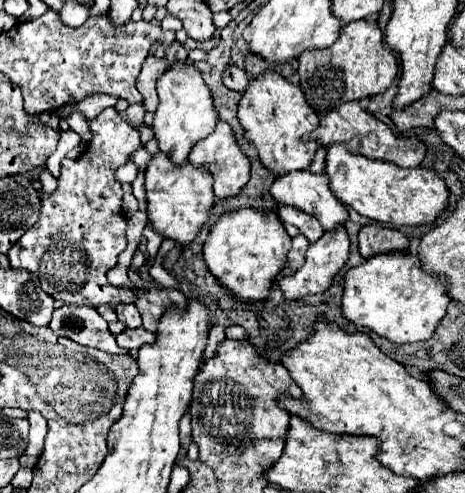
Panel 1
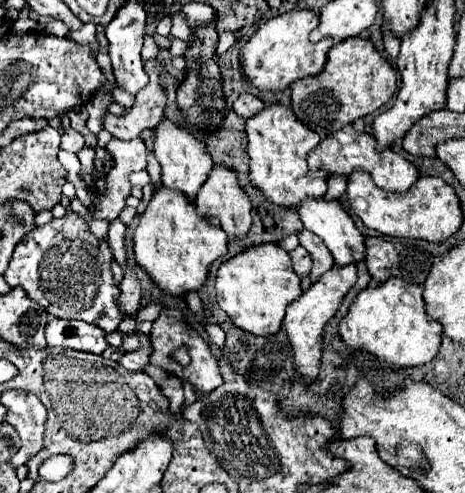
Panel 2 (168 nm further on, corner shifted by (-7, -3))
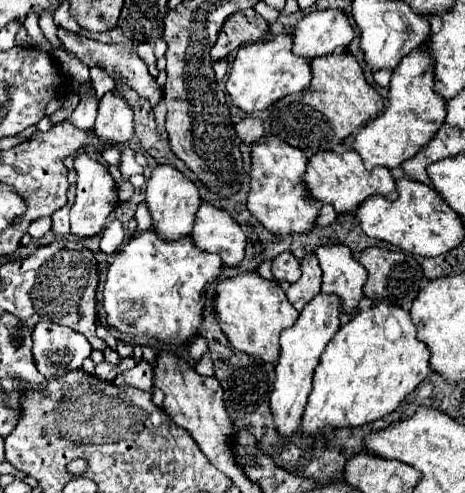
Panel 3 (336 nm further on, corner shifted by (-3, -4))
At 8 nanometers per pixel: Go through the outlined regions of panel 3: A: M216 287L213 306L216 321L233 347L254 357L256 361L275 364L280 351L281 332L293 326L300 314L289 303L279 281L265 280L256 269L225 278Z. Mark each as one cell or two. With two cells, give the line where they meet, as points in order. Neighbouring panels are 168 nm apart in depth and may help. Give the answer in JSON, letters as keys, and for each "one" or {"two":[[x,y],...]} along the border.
{"A":"one"}

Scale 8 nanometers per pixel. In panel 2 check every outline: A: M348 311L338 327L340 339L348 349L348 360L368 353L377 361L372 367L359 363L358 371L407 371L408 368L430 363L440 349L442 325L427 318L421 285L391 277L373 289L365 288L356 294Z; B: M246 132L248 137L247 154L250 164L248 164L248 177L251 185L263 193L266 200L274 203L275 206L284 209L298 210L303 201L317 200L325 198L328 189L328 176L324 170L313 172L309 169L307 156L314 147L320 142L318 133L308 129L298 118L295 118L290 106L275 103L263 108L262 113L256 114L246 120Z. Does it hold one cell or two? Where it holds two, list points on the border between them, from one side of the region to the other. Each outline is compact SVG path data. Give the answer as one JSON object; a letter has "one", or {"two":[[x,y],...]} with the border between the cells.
{"A":"one","B":"one"}

